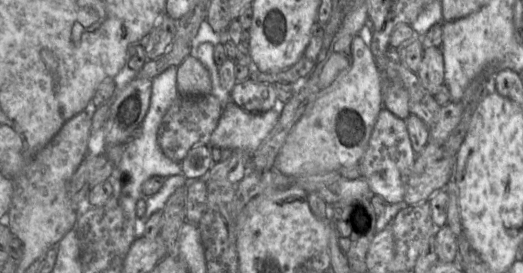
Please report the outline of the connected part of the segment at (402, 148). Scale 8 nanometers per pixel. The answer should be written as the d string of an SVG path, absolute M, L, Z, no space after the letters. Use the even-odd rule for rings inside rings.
M382 107L373 127L368 147L358 165L373 194L381 195L388 203L398 203L404 201L407 182L414 167L416 155L405 120Z

